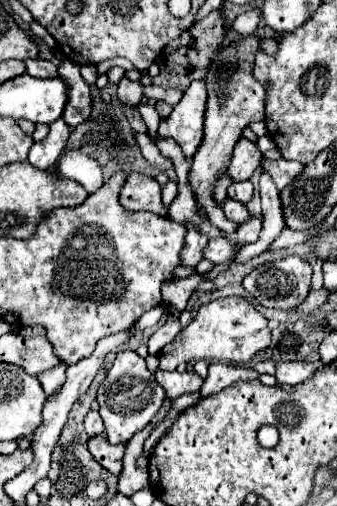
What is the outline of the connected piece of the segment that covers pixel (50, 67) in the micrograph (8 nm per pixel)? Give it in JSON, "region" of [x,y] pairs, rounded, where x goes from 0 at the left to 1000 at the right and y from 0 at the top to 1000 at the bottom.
{"region":[[[89,115],[89,119],[71,119],[77,126],[77,142],[89,150],[113,150],[113,154],[154,154],[154,150],[172,150],[172,134],[166,126],[142,123],[142,119],[119,119],[119,115]]]}

